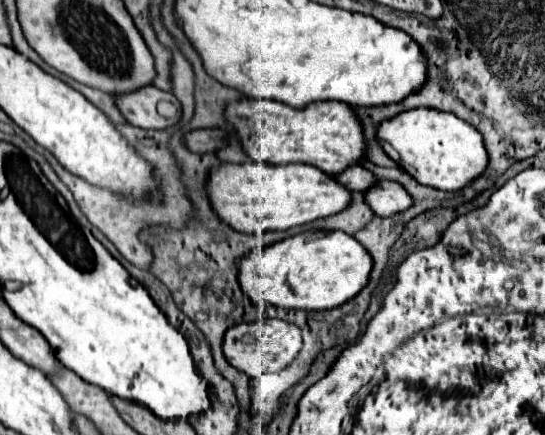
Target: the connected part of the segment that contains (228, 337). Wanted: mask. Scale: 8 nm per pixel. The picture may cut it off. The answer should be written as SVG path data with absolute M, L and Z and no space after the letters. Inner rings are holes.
M259 319L255 323L241 323L237 327L231 327L225 333L225 343L223 343L227 361L239 371L251 375L251 379L285 369L289 363L295 361L301 347L303 347L301 329L281 319Z

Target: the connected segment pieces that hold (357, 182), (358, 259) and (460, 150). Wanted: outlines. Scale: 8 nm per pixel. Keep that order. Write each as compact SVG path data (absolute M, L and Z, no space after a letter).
M349 167L349 171L343 171L337 177L347 189L351 191L365 191L367 187L371 189L379 179L365 167Z
M305 231L269 247L255 249L241 259L241 285L255 303L287 309L321 311L351 301L369 283L371 253L343 231Z
M411 109L399 113L379 125L377 139L383 151L397 161L403 171L407 171L421 185L441 191L465 189L487 169L489 163L483 135L453 113L439 113L433 109Z

